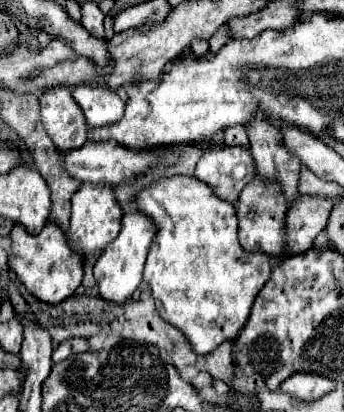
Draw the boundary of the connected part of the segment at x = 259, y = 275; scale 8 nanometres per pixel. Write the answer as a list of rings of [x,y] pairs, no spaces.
[[[187,176],[159,180],[157,184],[141,192],[133,206],[151,216],[159,226],[159,232],[147,254],[145,282],[153,292],[157,312],[161,314],[161,318],[187,336],[195,354],[209,354],[221,342],[235,340],[237,332],[245,326],[251,314],[251,306],[259,290],[271,276],[271,256],[241,248],[237,238],[235,206],[217,198],[205,182]]]

